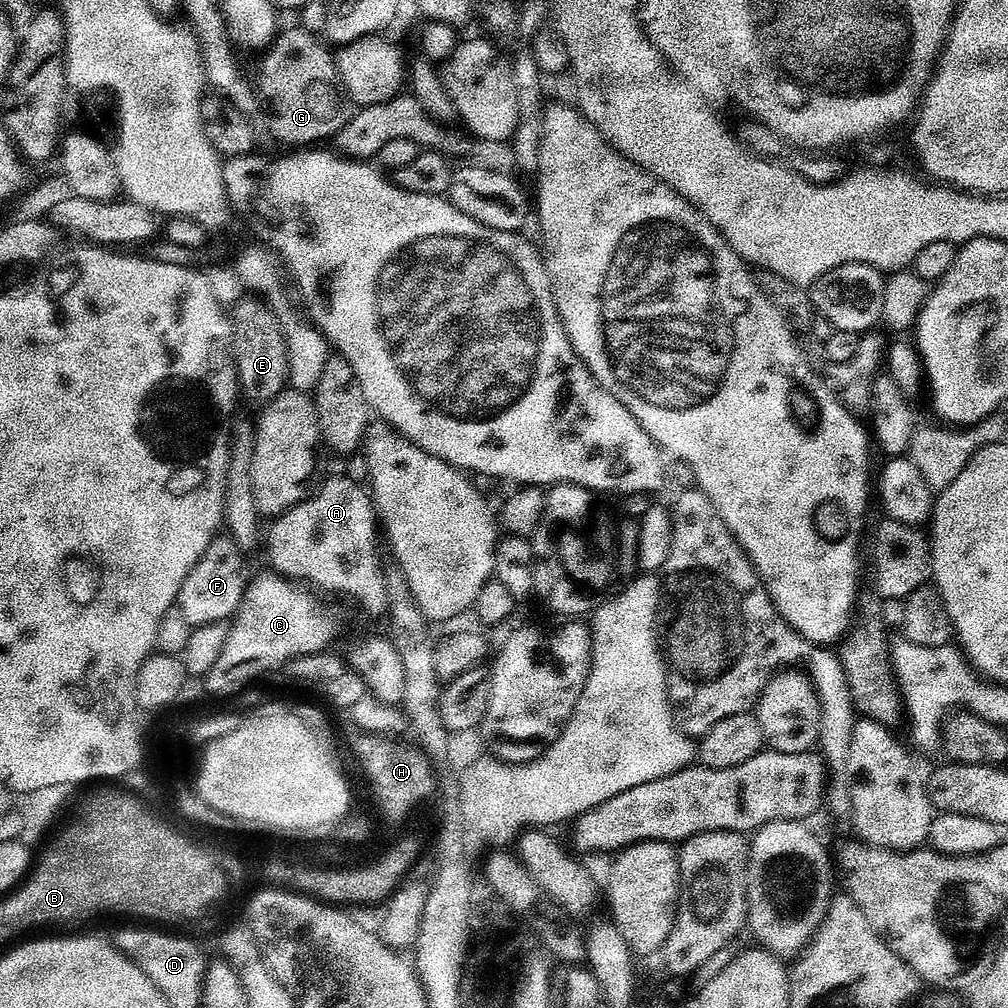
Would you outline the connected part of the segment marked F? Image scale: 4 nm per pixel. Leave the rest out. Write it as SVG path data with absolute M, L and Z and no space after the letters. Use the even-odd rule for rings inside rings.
M217 538L212 545L204 551L204 557L190 570L188 577L182 582L180 595L178 597L178 611L183 616L189 629L195 630L204 628L207 624L224 624L235 617L240 608L240 603L244 601L244 590L246 579L244 580L244 564L240 561L242 552L231 539Z

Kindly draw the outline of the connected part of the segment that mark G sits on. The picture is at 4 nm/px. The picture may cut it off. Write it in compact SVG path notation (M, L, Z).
M303 26L295 27L289 32L281 31L267 49L268 57L260 68L260 92L272 107L268 128L282 143L292 144L288 146L316 146L327 136L328 139L335 137L342 127L341 93L323 80L323 76L333 75L333 53L328 53L329 49L323 43L320 45L316 41L319 39Z

